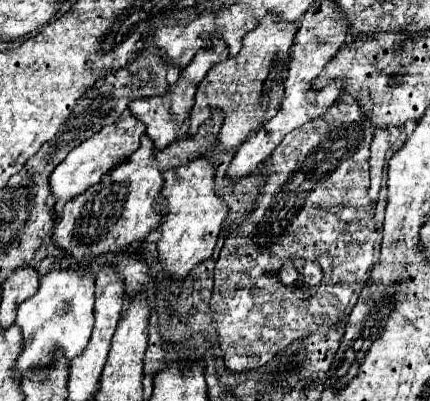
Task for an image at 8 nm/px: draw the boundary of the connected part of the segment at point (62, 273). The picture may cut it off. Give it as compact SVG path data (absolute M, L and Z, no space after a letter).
M54 270L54 272L44 274L40 278L40 290L32 298L24 300L18 306L16 324L22 328L22 336L24 336L24 350L16 362L16 374L18 376L22 376L32 366L48 366L54 360L54 354L58 350L62 350L62 354L68 360L80 356L84 346L90 340L92 326L94 326L94 276L74 272L74 270Z

